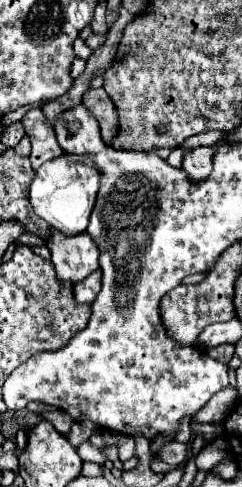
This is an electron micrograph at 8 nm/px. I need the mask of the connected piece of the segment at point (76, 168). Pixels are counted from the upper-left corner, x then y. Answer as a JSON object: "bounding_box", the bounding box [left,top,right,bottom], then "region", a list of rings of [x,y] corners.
{"bounding_box":[30,157,100,235],"region":[[[66,157],[44,163],[30,183],[30,203],[34,213],[44,219],[50,227],[64,235],[78,235],[86,231],[88,219],[96,201],[100,173],[80,161],[68,161]]]}

